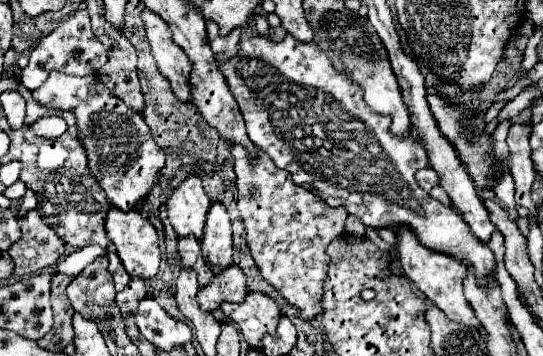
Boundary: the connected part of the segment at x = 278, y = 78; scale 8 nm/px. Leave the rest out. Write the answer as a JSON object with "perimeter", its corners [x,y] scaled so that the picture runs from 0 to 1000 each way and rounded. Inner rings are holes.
{"perimeter":[[[534,96],[519,118],[468,101],[442,118],[438,152],[401,191],[442,298],[460,393],[494,427],[512,472],[534,483],[541,517],[586,545],[604,579],[634,579],[641,601],[663,612],[667,629],[681,640],[751,640],[785,697],[818,708],[851,742],[866,742],[877,764],[880,803],[899,809],[899,781],[910,775],[913,758],[910,708],[866,652],[843,590],[792,556],[762,506],[766,478],[788,461],[785,421],[770,399],[770,382],[726,388],[726,376],[718,376],[722,331],[685,315],[670,287],[667,247],[645,230],[637,202],[619,197],[597,140],[586,140],[575,118],[549,118]]]}

